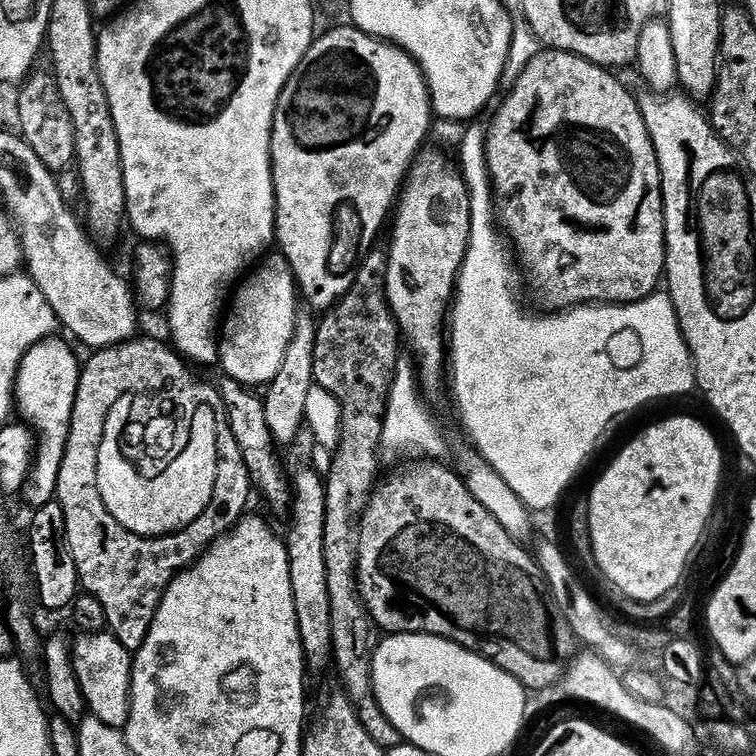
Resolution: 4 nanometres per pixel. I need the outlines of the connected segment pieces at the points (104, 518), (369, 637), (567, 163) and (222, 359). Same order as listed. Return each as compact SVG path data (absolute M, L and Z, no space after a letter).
M139 336L95 349L89 355L92 357L86 360L87 366L81 369L55 495L64 510L66 536L80 575L80 587L102 602L107 627L129 650L142 646L158 610L158 602L173 576L198 559L208 545L240 521L247 509L244 507L248 504L248 495L254 492L240 444L234 438L227 415L221 414L217 418L218 462L213 494L208 507L194 518L192 524L164 536L139 536L120 525L114 514L110 514L103 504L96 477L99 443L102 442L107 415L118 398L153 372L148 352L164 352L164 347L156 348L156 338Z
M369 254L364 257L356 280L335 304L319 317L314 338L315 387L324 388L340 401L340 441L334 449L336 457L324 480L324 533L322 550L326 558L326 590L330 594L330 624L332 626L331 659L340 671L342 690L358 714L358 722L378 746L391 750L402 743L400 731L382 714L378 698L372 689L372 659L382 632L376 627L370 610L360 597L356 581L356 554L360 550L360 515L377 483L376 451L381 451L384 435L384 408L388 391L396 373L396 361L401 359L400 327L384 296L381 277L372 271L382 260Z
M541 47L534 58L530 58L530 62L522 66L522 74L518 74L518 78L507 85L508 93L497 106L496 113L492 116L492 125L487 125L486 128L484 160L488 164L488 178L494 193L495 215L526 273L527 287L529 284L536 291L537 298L544 303L541 305L548 310L563 310L574 308L578 304L597 302L629 304L657 291L659 284L656 283L659 280L661 283L664 276L664 199L660 189L658 158L646 122L640 113L637 97L632 97L631 90L616 74L604 65L596 64L570 50Z
M279 250L273 252L273 256L271 254L265 255L235 285L230 296L230 303L226 308L226 315L222 320L222 331L218 336L218 364L219 367L224 367L223 375L227 379L236 380L245 386L267 385L268 381L274 378L274 374L278 374L278 366L282 366L282 358L286 358L286 346L290 346L290 338L294 334L294 326L296 325L298 315L296 276L292 273L288 257Z

